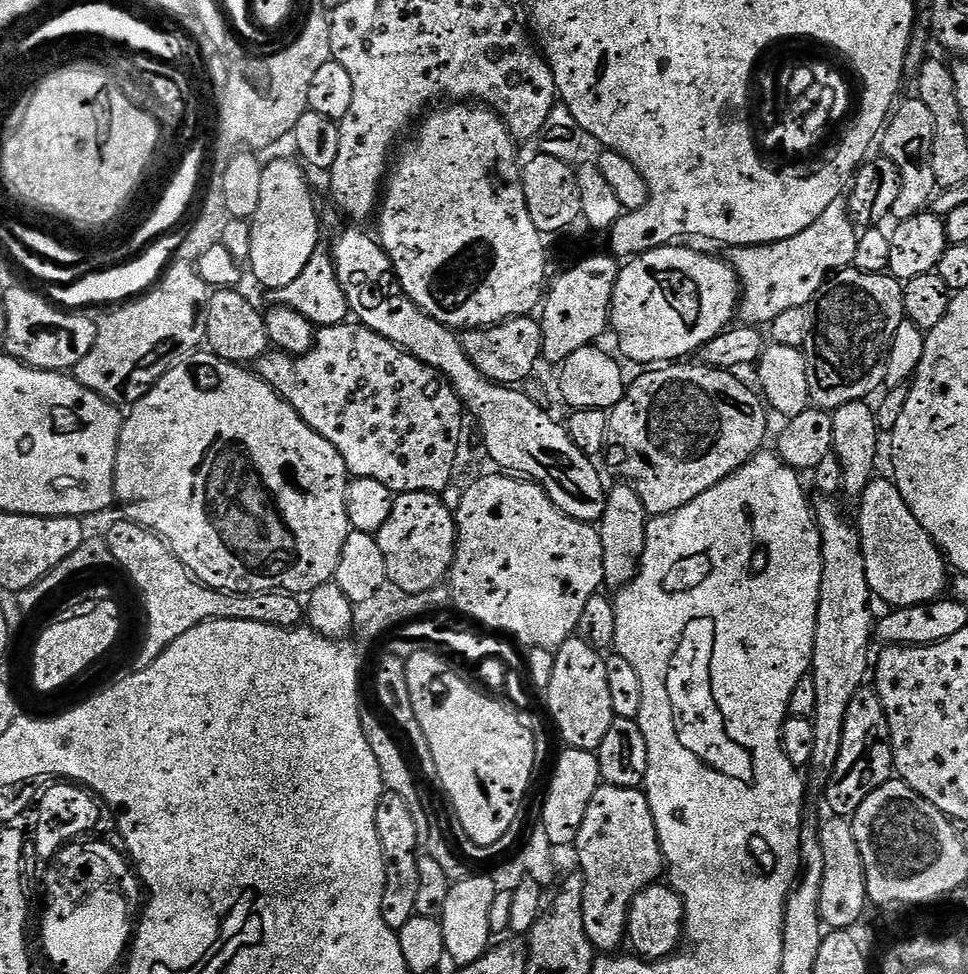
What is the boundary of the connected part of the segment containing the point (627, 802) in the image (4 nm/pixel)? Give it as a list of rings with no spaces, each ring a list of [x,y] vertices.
[[[601,783],[596,789],[594,798],[590,798],[590,806],[586,806],[586,818],[582,818],[582,830],[578,830],[574,851],[580,859],[579,871],[584,878],[582,922],[586,922],[586,938],[590,938],[597,953],[615,953],[619,949],[616,947],[620,943],[623,945],[626,940],[629,906],[642,889],[649,888],[651,884],[661,879],[666,868],[650,802],[643,791],[640,788],[623,788]]]

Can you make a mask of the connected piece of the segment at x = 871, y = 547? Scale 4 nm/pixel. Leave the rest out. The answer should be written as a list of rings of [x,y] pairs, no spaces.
[[[873,478],[859,496],[858,503],[858,531],[873,597],[877,601],[885,600],[892,608],[929,604],[943,597],[950,580],[946,561],[930,534],[926,534],[918,518],[914,518],[910,506],[906,506],[898,486],[891,479]]]

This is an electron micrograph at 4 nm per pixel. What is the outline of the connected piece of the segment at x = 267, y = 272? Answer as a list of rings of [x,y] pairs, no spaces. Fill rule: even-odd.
[[[295,159],[292,160],[272,160],[263,165],[262,194],[258,198],[258,210],[250,221],[250,258],[246,264],[252,267],[253,278],[269,290],[290,286],[290,282],[306,270],[306,262],[310,262],[312,255],[321,247],[316,200],[304,177],[305,169]]]

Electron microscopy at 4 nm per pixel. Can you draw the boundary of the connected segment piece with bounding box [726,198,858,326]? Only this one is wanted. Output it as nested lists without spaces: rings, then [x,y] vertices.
[[[847,199],[830,202],[818,222],[806,226],[802,234],[773,244],[749,244],[736,246],[727,253],[726,259],[736,272],[742,295],[738,316],[748,326],[771,325],[778,314],[794,310],[794,306],[811,305],[825,280],[837,270],[851,265],[856,249],[858,229],[848,213]]]

